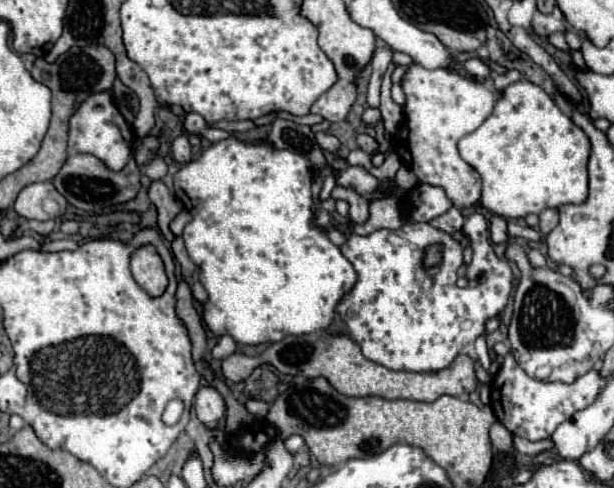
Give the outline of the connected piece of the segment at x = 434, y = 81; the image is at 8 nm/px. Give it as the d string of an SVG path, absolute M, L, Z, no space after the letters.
M420 64L408 66L402 78L402 90L406 94L406 122L394 136L392 150L398 152L400 158L404 156L404 164L418 176L420 182L444 188L446 196L452 200L452 207L430 221L430 224L438 230L454 234L462 230L464 225L462 210L480 200L480 174L460 158L456 144L462 136L474 132L490 116L496 96L480 82L472 82L442 68L426 70Z

